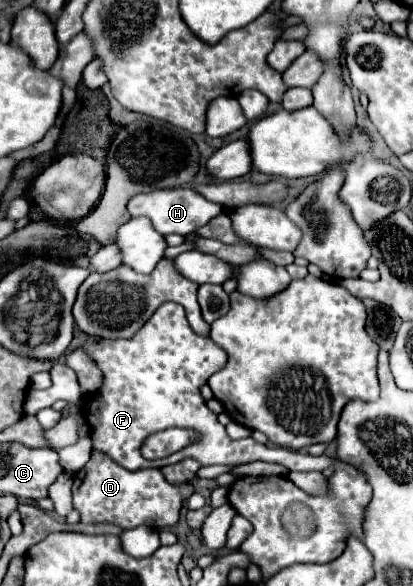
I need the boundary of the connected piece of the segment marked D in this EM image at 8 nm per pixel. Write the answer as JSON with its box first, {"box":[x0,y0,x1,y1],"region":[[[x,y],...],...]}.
{"box":[72,452,192,530],"region":[[[92,452],[90,462],[74,474],[72,498],[74,508],[80,512],[80,522],[84,524],[116,524],[122,530],[138,528],[142,524],[150,528],[174,526],[180,518],[184,500],[192,494],[190,484],[168,484],[160,470],[136,470],[130,472],[116,464],[102,452]]]}

